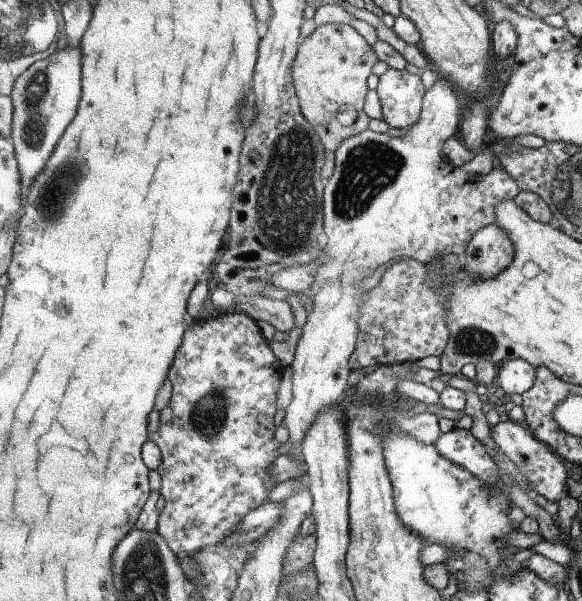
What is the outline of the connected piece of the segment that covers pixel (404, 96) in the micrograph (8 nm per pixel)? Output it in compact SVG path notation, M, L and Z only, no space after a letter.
M388 69L377 86L383 106L383 120L392 131L408 130L421 120L425 92L422 78L404 69Z

